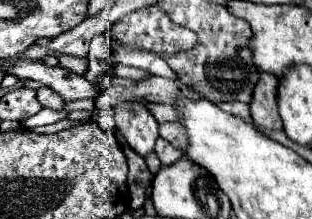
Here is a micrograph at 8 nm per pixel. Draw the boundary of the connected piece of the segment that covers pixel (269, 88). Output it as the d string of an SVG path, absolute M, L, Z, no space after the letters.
M261 72L261 78L253 90L251 100L251 118L257 126L267 130L283 130L283 122L277 110L277 88L279 78L269 72Z

